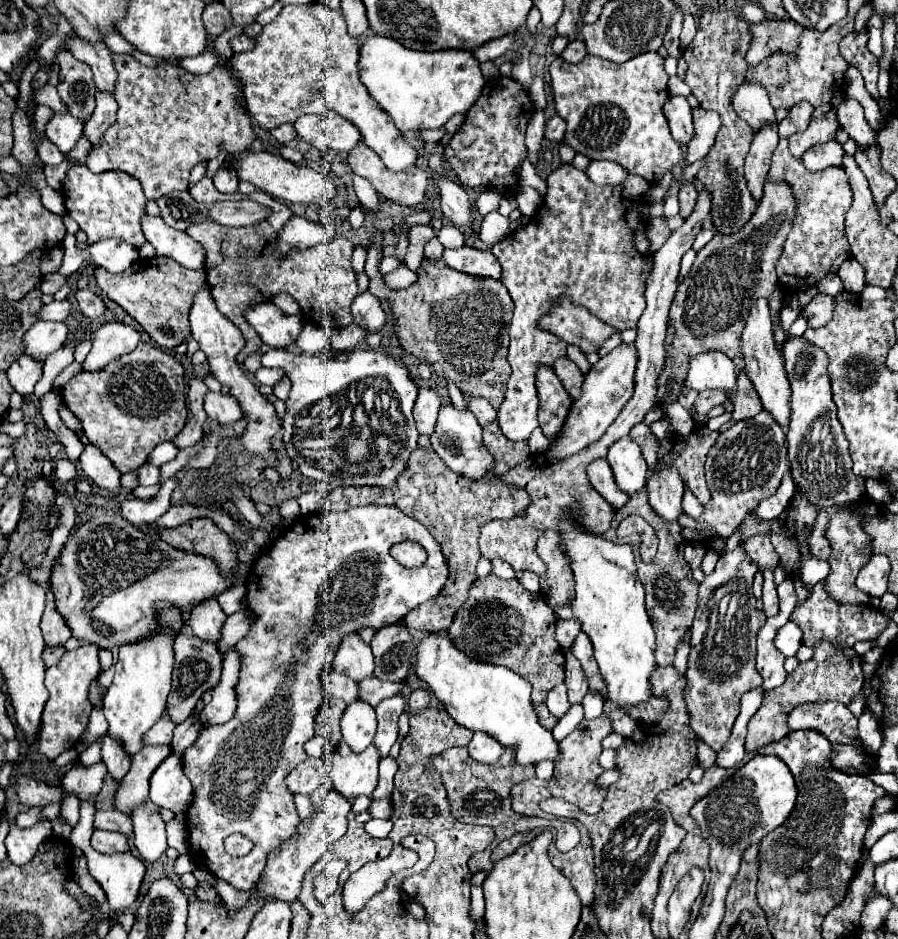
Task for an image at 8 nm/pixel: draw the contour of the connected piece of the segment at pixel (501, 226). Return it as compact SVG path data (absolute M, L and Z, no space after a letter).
M491 211L485 215L485 219L481 223L479 239L485 241L487 245L493 245L493 243L497 243L509 235L509 231L511 231L509 225L511 225L509 217L503 217L499 211Z

